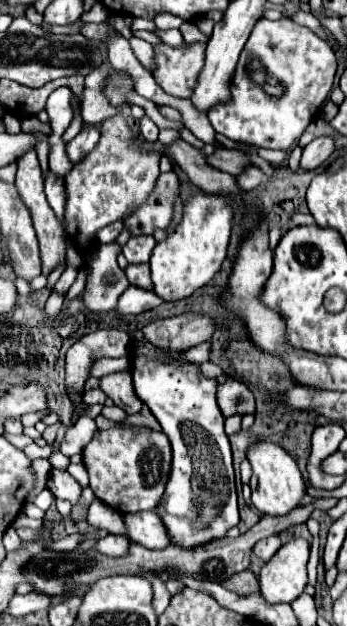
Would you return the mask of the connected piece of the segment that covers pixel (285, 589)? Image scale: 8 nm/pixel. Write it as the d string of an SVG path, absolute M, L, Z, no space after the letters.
M291 539L261 567L259 585L269 603L291 603L307 585L309 541Z

